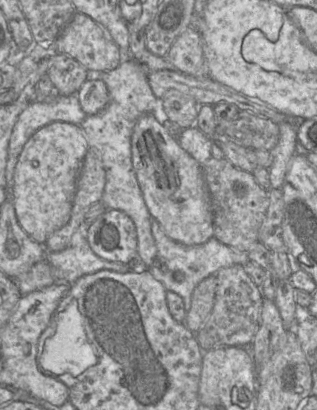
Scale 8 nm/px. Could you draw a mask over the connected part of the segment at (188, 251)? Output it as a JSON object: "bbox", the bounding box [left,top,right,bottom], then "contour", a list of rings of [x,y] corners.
{"bbox":[151,218,249,312],"contour":[[[153,218],[151,220],[151,234],[157,248],[158,259],[163,262],[167,270],[165,271],[167,276],[159,277],[159,282],[166,291],[173,292],[181,297],[185,312],[190,309],[194,289],[205,278],[215,276],[220,269],[234,265],[244,266],[249,262],[247,253],[228,247],[214,237],[198,246],[181,245],[171,240]]]}

